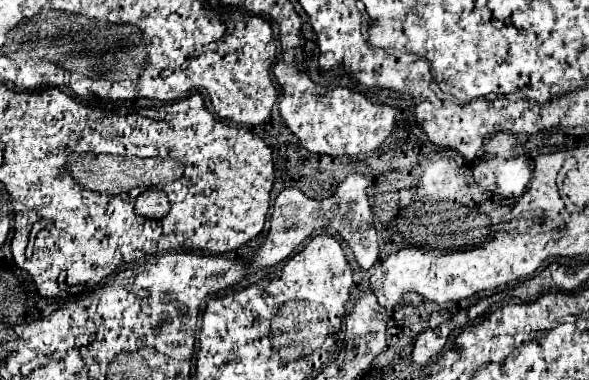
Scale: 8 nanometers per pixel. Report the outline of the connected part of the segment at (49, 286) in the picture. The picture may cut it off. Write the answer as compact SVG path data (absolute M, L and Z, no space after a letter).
M29 226L29 236L35 236L33 248L29 248L29 250L33 250L33 258L29 258L29 262L25 262L25 266L21 266L21 268L31 274L41 296L45 296L45 298L57 296L59 294L57 276L59 276L61 268L59 268L59 264L53 264L53 260L51 260L51 244L57 244L57 242L47 244L45 226L35 228L35 234L33 234L33 226Z

